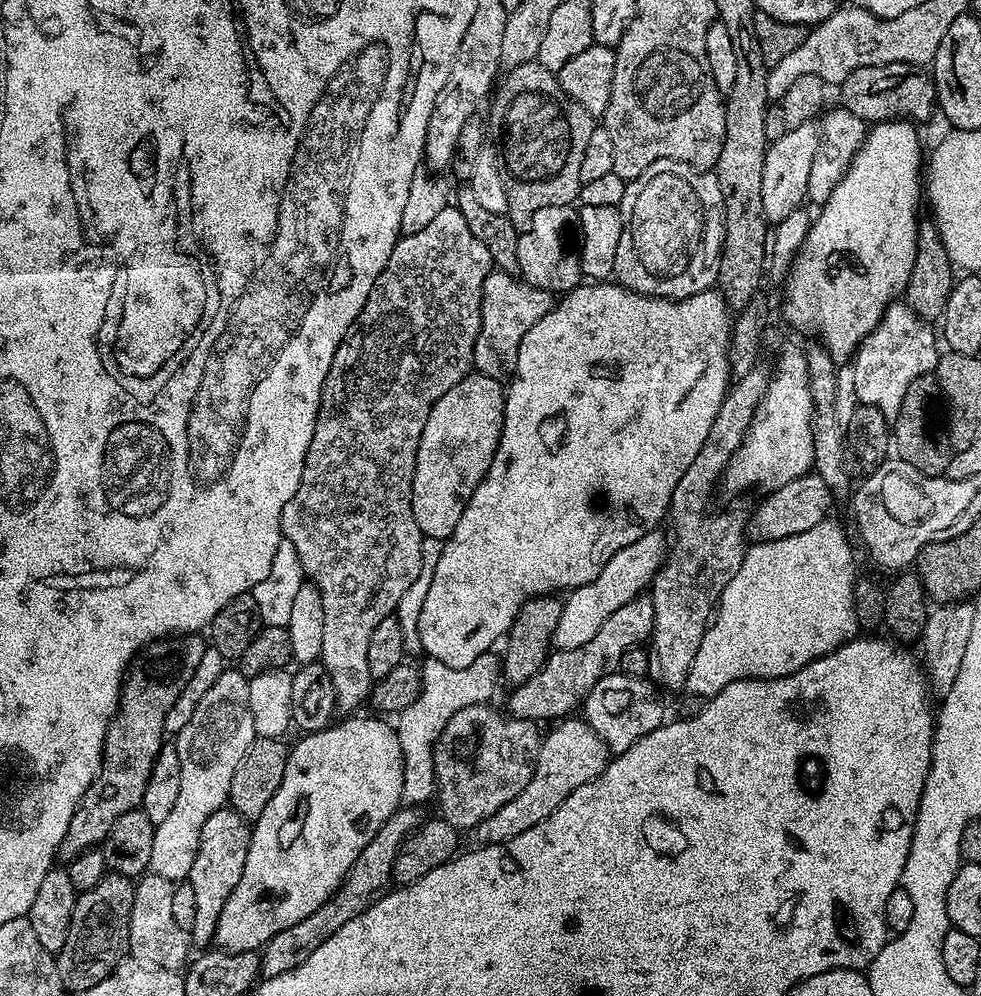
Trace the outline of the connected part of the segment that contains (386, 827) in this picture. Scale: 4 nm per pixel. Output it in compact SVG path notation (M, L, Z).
M412 806L397 808L390 818L386 818L386 822L382 822L382 830L378 830L378 834L374 834L374 838L366 842L362 854L354 858L354 866L350 866L338 891L322 906L318 906L318 910L314 910L310 918L302 918L302 922L290 926L290 930L282 930L274 934L274 938L270 938L270 942L259 953L260 976L263 979L269 980L278 974L286 974L286 970L294 970L294 966L302 966L302 962L306 962L306 958L310 958L310 954L314 954L314 950L318 950L318 946L322 946L322 942L330 938L330 934L342 930L346 922L358 918L358 914L370 910L370 906L388 895L394 884L394 858L405 838L421 823L422 816L416 812L419 811Z

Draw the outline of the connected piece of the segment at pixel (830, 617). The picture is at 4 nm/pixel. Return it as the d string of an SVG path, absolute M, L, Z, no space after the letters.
M829 518L818 522L811 530L806 530L806 534L790 534L790 538L778 538L777 540L767 540L761 544L753 543L745 551L742 566L738 566L738 574L730 578L726 590L722 590L719 605L714 613L714 619L704 630L702 646L698 646L698 654L694 654L694 662L690 662L690 674L686 685L687 691L693 696L711 698L717 696L726 686L730 686L739 680L773 680L779 676L793 676L802 666L806 666L812 660L822 658L830 654L839 644L844 644L853 639L857 631L856 611L852 603L854 602L854 586L858 579L856 564L852 561L852 548L848 545L848 536Z

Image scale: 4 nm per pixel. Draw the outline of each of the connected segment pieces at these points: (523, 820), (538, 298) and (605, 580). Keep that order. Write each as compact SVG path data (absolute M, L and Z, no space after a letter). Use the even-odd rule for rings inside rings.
M564 718L553 728L556 729L549 736L547 733L543 737L534 774L530 782L526 782L526 790L522 790L518 798L506 802L506 806L494 810L490 818L477 826L474 830L477 845L501 844L522 834L522 830L530 830L530 826L538 826L538 822L550 818L550 814L554 814L554 810L558 810L558 806L562 806L562 802L566 802L566 798L570 798L578 786L586 786L586 782L598 778L604 772L610 759L608 746L588 725L587 720Z
M493 270L482 290L482 322L472 347L475 371L504 382L515 373L518 350L526 330L554 307L553 293L524 283L511 272Z
M657 530L642 534L638 542L630 542L630 546L622 546L602 570L598 570L598 578L594 582L586 582L582 586L571 589L563 597L562 618L558 618L558 626L554 626L552 635L553 645L559 650L578 650L594 634L598 634L598 629L614 610L626 606L626 602L636 600L649 591L652 580L656 576L656 571L664 565L666 555L666 536L663 531Z

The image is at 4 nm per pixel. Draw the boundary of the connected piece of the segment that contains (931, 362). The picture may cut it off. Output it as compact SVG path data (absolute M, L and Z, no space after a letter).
M893 302L884 312L884 317L863 344L851 357L852 392L861 404L869 404L884 415L885 421L896 419L902 410L902 398L914 378L935 373L936 363L940 361L941 349L936 349L938 336L932 333L933 325L923 320L906 302Z

